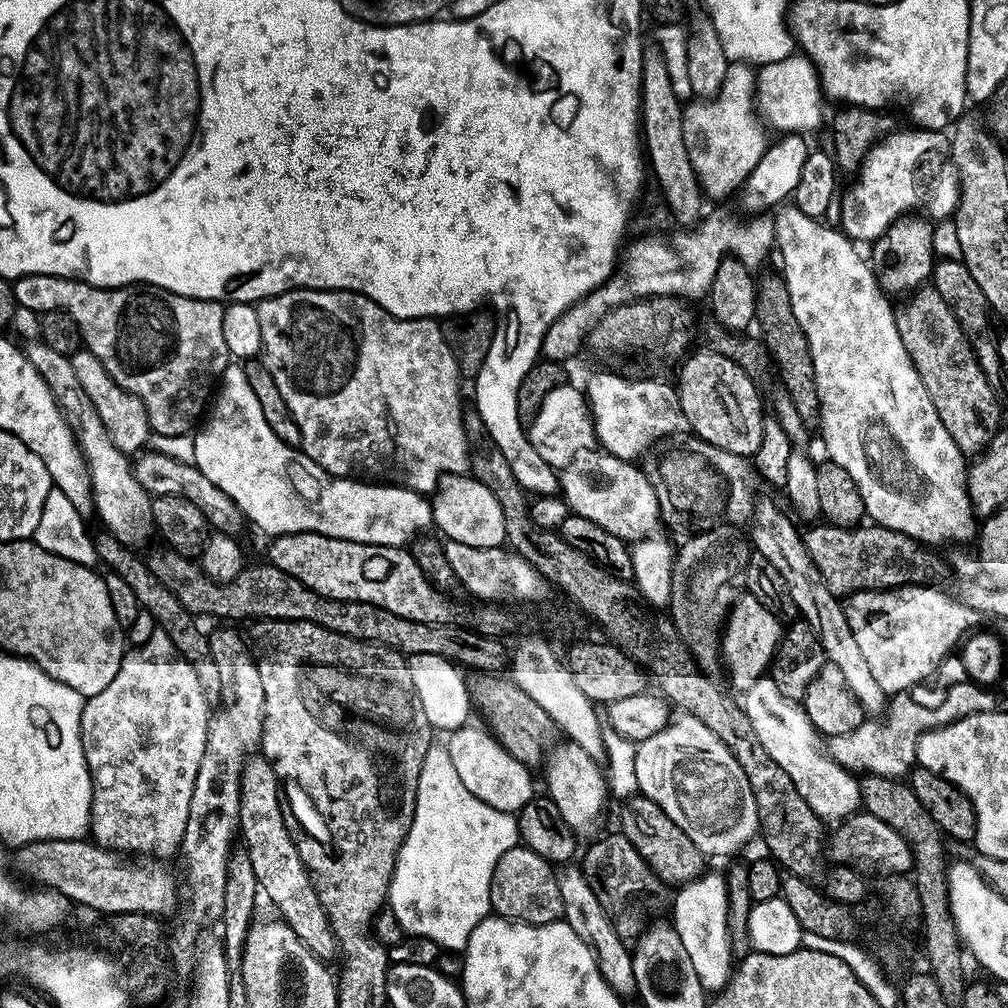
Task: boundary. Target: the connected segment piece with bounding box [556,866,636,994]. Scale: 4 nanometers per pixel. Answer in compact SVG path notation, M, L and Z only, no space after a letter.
M564 866L556 873L558 882L558 894L562 894L562 906L564 907L563 921L569 924L591 948L596 956L598 970L602 978L609 984L615 992L621 994L631 993L636 987L634 982L634 970L632 969L632 954L629 945L614 934L614 926L610 926L610 918L606 918L606 910L602 910L602 905L598 903L598 897L594 890L590 890L590 882L586 882L583 867Z

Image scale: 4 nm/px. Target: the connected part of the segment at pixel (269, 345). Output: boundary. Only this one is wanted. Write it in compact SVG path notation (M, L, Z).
M289 288L287 292L259 301L255 307L264 365L266 370L270 370L270 378L274 378L274 386L278 386L278 394L286 398L286 406L290 406L294 422L298 422L299 447L311 460L318 462L318 466L325 468L332 476L387 482L421 494L435 493L440 477L446 474L463 476L471 469L470 441L468 431L464 429L466 405L460 401L462 373L458 362L454 362L454 354L446 342L444 329L435 319L403 320L392 316L361 292L327 292L325 288Z

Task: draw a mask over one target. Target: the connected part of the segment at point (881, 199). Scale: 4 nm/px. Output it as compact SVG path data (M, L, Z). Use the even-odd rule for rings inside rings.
M893 130L868 149L858 169L860 184L845 194L840 208L838 224L849 240L875 242L891 224L913 210L922 210L933 221L947 216L949 219L955 213L960 201L960 179L954 166L951 139L940 130L912 131L916 132Z

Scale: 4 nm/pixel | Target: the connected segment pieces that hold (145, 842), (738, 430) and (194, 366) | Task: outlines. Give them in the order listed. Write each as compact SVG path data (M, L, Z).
M157 630L144 644L125 651L122 666L118 670L118 674L114 674L110 686L106 686L106 690L101 690L98 694L85 699L80 719L80 741L88 773L92 779L90 836L95 843L121 854L143 854L148 858L168 858L164 856L170 855L171 852L175 853L179 849L186 830L186 822L190 818L190 798L194 794L194 778L198 778L198 766L202 766L202 754L206 750L209 715L210 702L204 696L202 682L198 682L198 674L194 674L194 666L186 658L180 656L164 631Z
M707 350L699 351L693 351L683 361L684 369L680 372L678 383L680 409L688 419L688 428L708 444L730 454L755 457L762 442L762 426L766 419L764 404L760 401L761 389L730 358Z
M42 274L21 276L12 284L12 292L19 307L29 308L37 314L68 312L78 326L83 347L102 362L110 378L114 378L122 390L134 394L146 406L148 421L156 436L189 435L205 415L206 405L220 377L228 369L230 355L222 334L225 305L219 300L179 296L151 286L96 288L83 280Z

